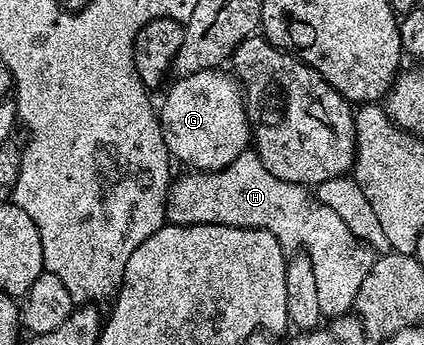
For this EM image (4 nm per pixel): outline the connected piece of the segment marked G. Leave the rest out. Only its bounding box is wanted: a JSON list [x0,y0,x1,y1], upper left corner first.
[158,68,252,172]

